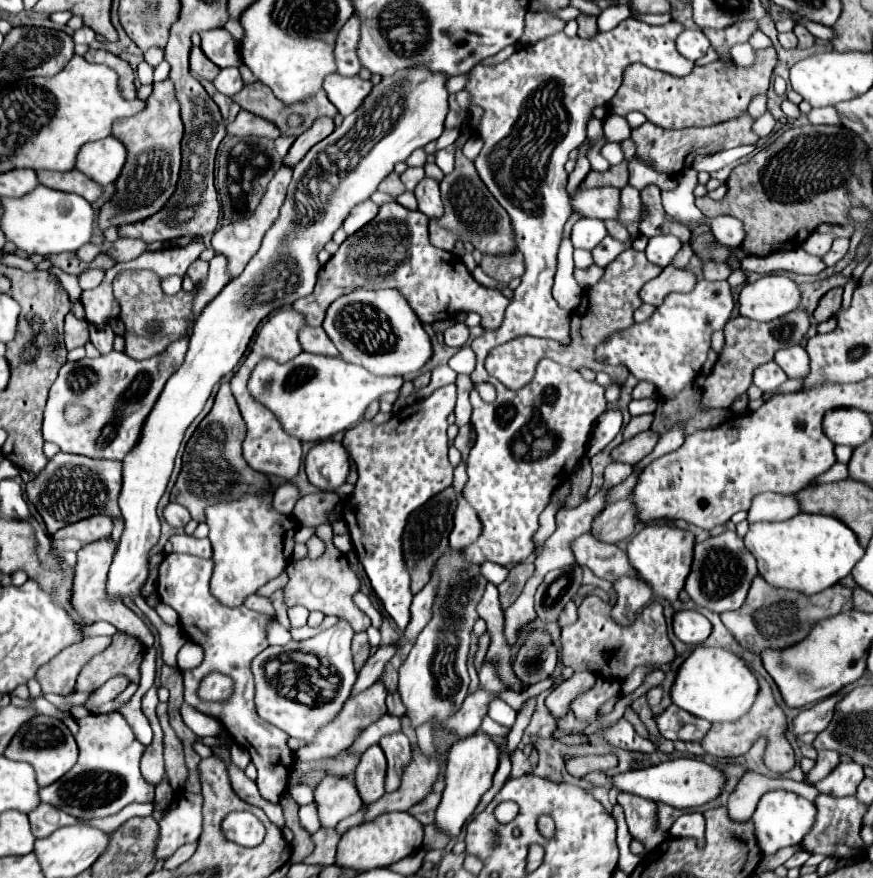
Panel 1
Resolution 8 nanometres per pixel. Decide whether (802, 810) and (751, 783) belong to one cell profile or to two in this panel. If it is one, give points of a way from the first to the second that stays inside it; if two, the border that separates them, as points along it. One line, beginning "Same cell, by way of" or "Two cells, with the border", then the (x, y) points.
Two cells, with the border (750, 820), (756, 811), (759, 799), (765, 793), (772, 790), (787, 790), (815, 804)

